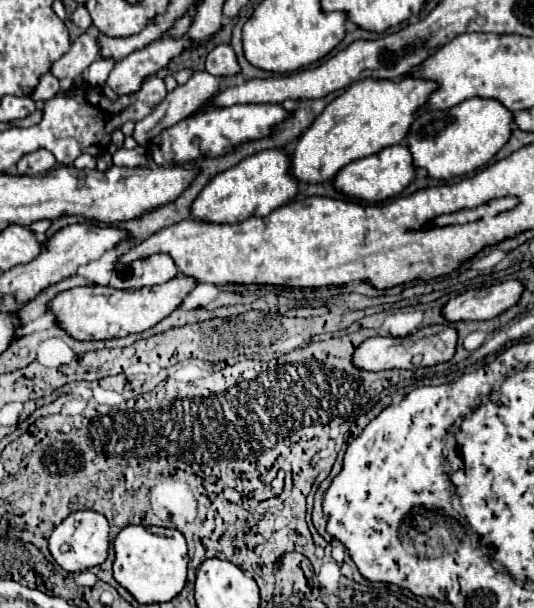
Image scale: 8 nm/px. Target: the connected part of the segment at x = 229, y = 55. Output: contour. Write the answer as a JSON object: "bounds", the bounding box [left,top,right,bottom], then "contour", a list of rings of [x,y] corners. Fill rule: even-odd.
{"bounds":[205,44,241,76],"contour":[[[221,44],[217,48],[213,48],[209,54],[207,54],[207,60],[205,60],[205,70],[213,76],[233,76],[233,74],[239,74],[241,68],[237,64],[237,58],[235,58],[235,52],[229,44]]]}

